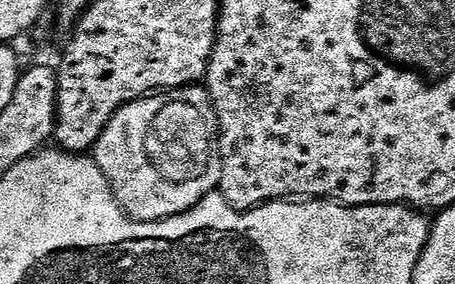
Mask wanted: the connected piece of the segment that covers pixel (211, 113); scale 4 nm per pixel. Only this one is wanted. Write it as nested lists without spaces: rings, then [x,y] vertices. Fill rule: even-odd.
[[[193,82],[186,83],[181,88],[166,88],[152,94],[138,96],[136,100],[130,100],[121,108],[118,108],[105,124],[101,131],[101,137],[91,149],[92,159],[101,167],[101,173],[106,176],[113,185],[113,196],[120,204],[125,214],[133,220],[165,220],[168,216],[178,216],[180,212],[193,208],[197,203],[210,195],[215,188],[215,177],[219,172],[219,133],[217,131],[217,115],[213,109],[213,103],[209,101],[209,93],[204,87],[196,88]]]

